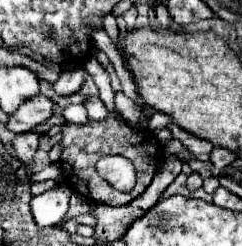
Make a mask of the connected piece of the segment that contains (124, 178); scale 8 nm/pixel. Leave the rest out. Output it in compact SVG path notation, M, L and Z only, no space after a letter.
M101 157L97 163L97 171L117 191L129 193L135 187L135 169L127 159Z

